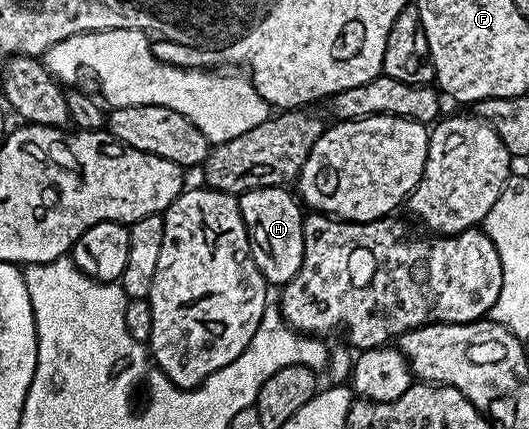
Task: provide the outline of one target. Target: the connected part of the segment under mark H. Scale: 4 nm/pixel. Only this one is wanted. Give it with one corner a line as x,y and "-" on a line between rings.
283,186
258,188
239,196
239,213
247,227
247,237
251,243
251,256
263,277
267,279
268,285
271,286
288,284
297,274
297,270
301,270
303,261
305,212
296,193
294,191
286,192
285,189
286,187

